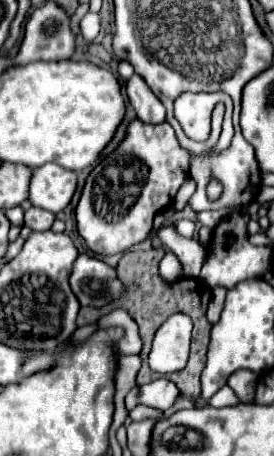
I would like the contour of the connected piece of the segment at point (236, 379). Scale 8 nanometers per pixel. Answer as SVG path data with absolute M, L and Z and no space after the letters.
M236 370L236 372L230 376L228 386L236 392L236 396L238 396L242 402L252 402L252 400L254 400L256 380L258 380L258 374L254 374L254 372L250 372L250 370Z

